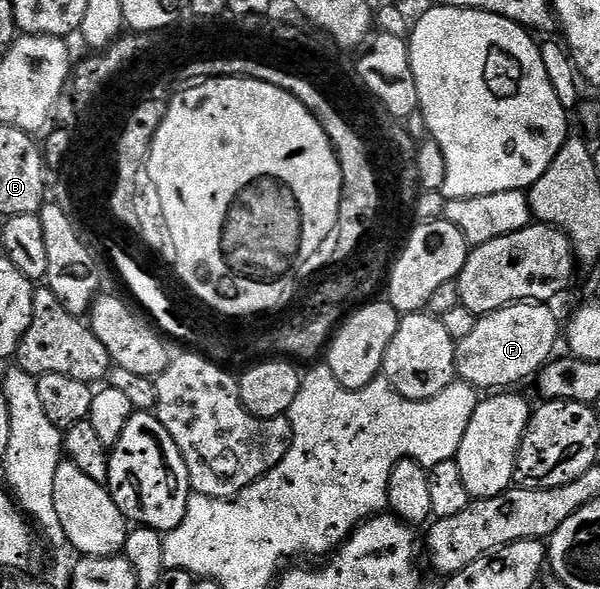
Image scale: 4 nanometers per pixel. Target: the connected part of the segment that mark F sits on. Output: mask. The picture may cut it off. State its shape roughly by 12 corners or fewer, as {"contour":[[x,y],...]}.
{"contour":[[516,302],[482,315],[455,347],[480,391],[538,375],[561,338],[551,308]]}

